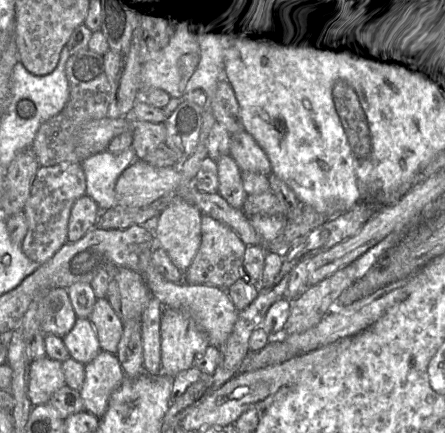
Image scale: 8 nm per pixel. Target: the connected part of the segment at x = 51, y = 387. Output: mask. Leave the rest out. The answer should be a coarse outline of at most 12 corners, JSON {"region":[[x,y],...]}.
{"region":[[31,361],[28,397],[48,403],[65,385],[62,362]]}

